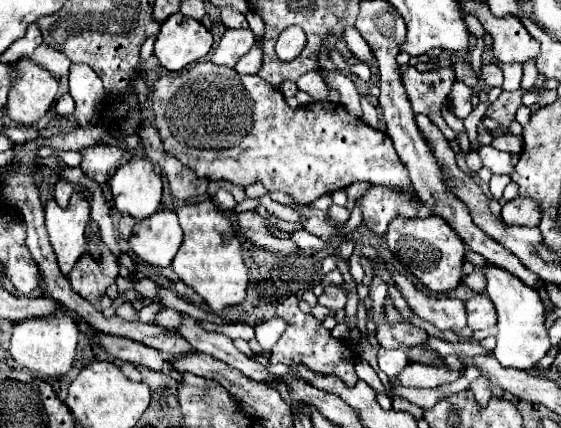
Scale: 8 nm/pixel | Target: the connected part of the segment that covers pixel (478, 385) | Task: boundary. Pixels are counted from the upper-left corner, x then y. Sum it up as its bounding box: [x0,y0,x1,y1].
[470,376,490,406]

